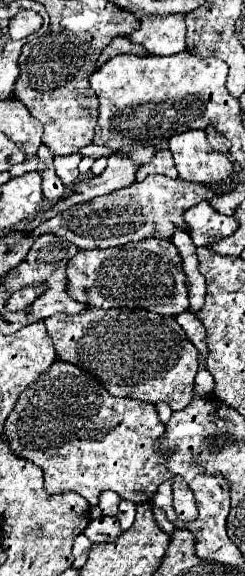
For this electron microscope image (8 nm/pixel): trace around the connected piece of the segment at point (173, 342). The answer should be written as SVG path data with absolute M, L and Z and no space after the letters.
M86 305L84 311L76 315L56 313L44 321L48 335L54 341L56 355L62 361L74 363L80 369L92 373L102 381L106 391L116 397L132 397L148 403L166 403L174 411L184 409L192 399L194 377L198 371L198 351L190 345L190 339L176 323L174 317L162 317L142 309L98 309Z

